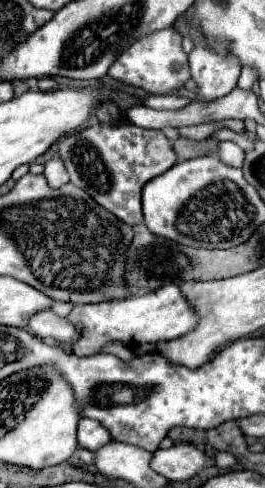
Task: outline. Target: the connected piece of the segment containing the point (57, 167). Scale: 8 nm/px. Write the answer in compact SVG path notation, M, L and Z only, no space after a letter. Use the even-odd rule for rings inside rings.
M59 158L49 160L45 164L43 174L53 188L59 188L59 186L63 186L63 184L70 181L69 174L67 174L67 170L65 170L65 166L63 166L63 162Z

